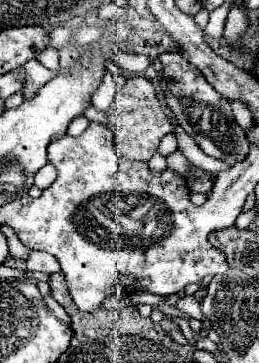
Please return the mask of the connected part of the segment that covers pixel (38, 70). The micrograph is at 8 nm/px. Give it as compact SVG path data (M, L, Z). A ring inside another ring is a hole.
M30 59L30 63L24 63L24 69L26 69L26 73L28 73L28 79L26 79L26 83L24 83L24 87L26 87L26 97L34 95L34 91L36 91L38 87L42 87L42 83L46 83L50 75L64 73L64 69L54 71L46 69L46 67L44 67L42 63L38 63L36 59Z

